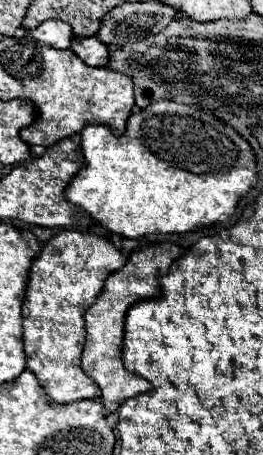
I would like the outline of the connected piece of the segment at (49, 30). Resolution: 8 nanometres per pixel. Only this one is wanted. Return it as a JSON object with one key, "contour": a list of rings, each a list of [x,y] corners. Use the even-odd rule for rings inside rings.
{"contour":[[[45,21],[41,27],[35,27],[31,31],[25,31],[31,39],[35,39],[41,45],[49,45],[55,49],[69,49],[69,43],[73,39],[71,27],[61,21]]]}

